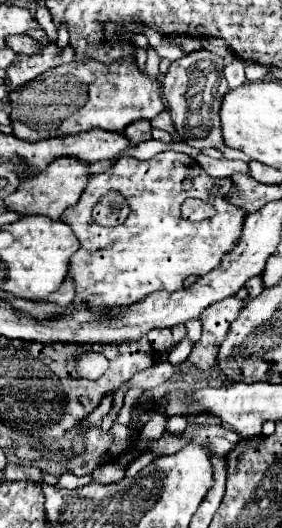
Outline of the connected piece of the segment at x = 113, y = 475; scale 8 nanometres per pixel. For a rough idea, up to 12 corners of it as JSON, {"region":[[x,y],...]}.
{"region":[[106,463],[96,469],[96,481],[116,483],[124,479],[128,467]]}

